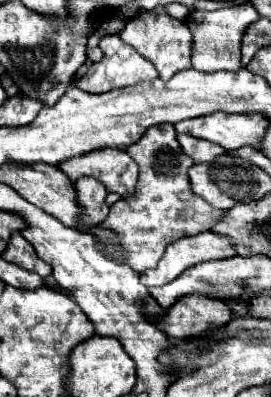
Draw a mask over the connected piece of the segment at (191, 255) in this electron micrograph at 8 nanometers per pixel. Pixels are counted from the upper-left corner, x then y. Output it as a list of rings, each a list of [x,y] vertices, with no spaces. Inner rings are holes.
[[[206,231],[204,235],[174,241],[170,247],[166,247],[166,253],[162,255],[156,269],[140,273],[140,279],[146,287],[160,287],[174,281],[188,267],[210,259],[228,259],[234,255],[236,247],[232,239],[226,239],[226,235],[214,235],[212,231]]]

